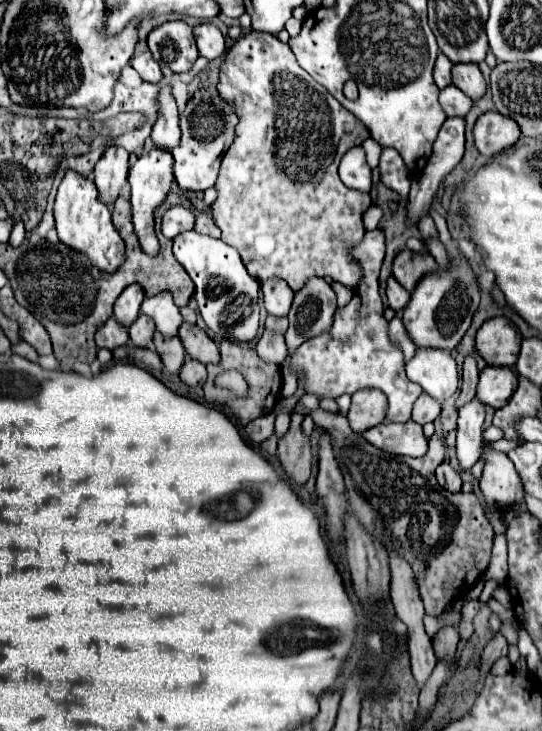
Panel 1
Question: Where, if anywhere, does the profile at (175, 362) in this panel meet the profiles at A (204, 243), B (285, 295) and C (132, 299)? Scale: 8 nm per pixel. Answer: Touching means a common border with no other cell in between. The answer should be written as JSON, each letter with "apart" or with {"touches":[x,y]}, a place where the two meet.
{"A":"apart","B":"apart","C":"apart"}

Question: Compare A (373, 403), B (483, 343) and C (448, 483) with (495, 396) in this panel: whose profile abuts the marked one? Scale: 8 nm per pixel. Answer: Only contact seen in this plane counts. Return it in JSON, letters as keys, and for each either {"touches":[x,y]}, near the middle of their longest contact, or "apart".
{"A":"apart","B":{"touches":[498,366]},"C":"apart"}

